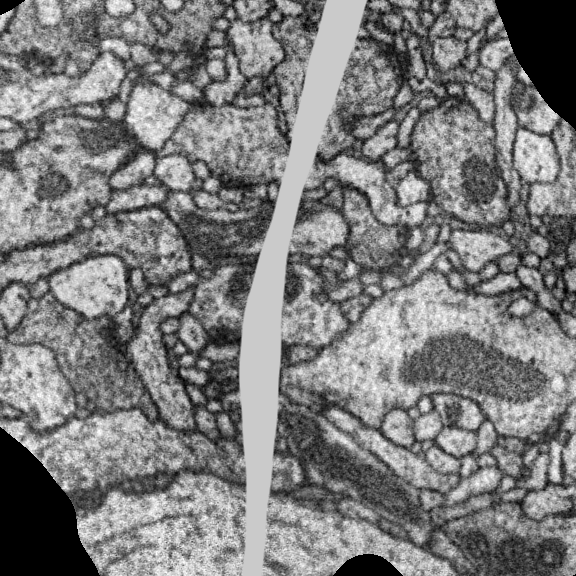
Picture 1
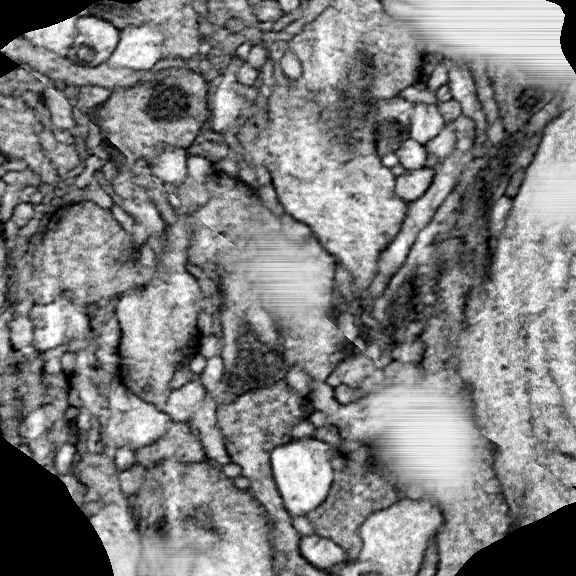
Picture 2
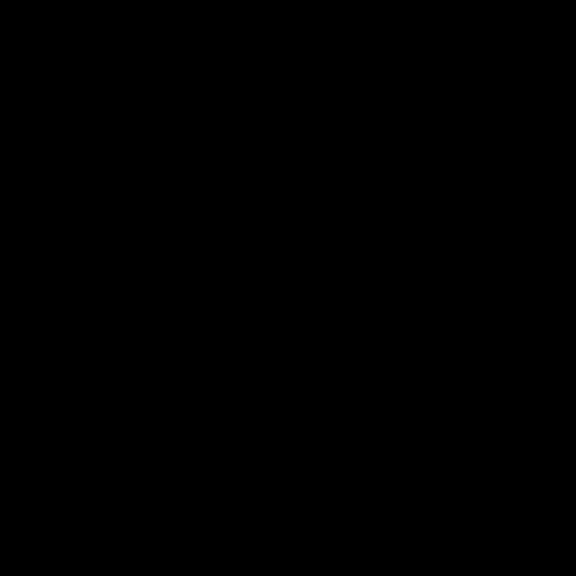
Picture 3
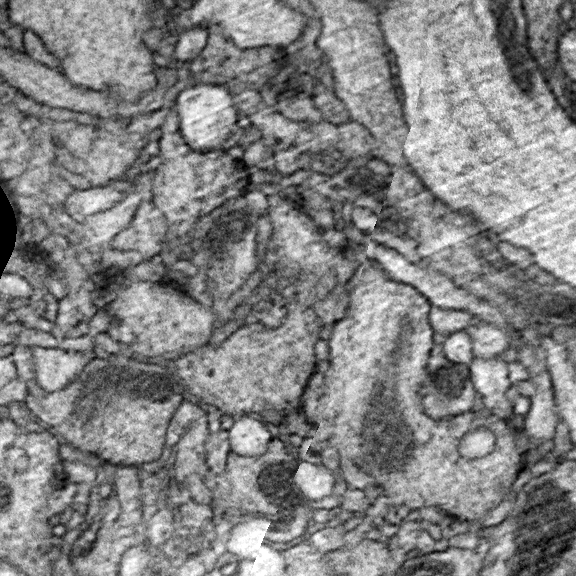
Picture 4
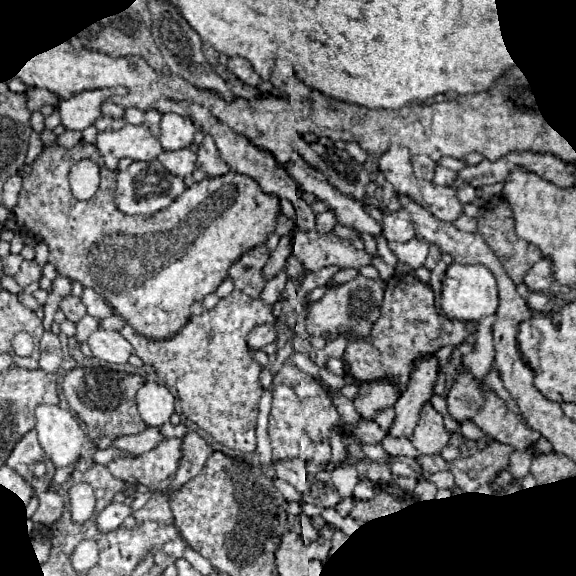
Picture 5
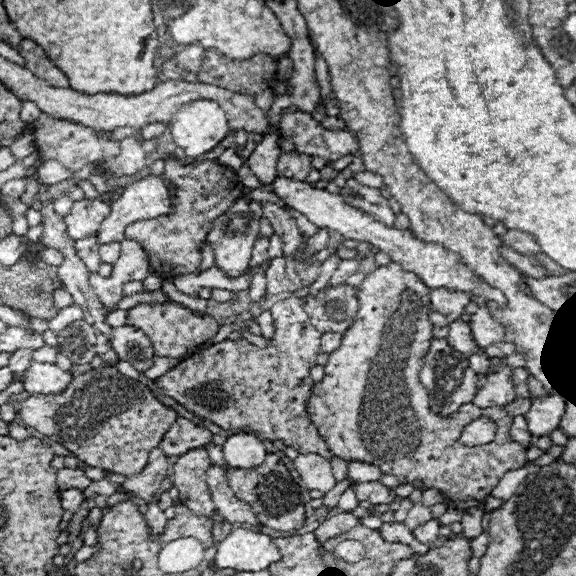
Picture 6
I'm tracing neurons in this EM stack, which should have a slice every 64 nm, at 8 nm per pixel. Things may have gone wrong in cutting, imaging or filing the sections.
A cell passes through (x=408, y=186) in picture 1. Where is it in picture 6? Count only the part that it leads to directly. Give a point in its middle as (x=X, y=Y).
(x=243, y=451)

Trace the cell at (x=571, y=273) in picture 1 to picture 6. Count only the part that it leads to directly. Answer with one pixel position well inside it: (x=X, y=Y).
(x=421, y=513)

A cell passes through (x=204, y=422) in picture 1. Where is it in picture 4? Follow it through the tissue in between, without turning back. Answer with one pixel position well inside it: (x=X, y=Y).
(x=354, y=142)

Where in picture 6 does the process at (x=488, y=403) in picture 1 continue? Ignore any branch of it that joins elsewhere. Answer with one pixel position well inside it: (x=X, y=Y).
(x=369, y=408)

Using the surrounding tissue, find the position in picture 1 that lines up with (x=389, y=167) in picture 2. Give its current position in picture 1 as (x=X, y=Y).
(x=416, y=404)

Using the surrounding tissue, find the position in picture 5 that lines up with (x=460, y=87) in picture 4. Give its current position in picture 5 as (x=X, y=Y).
(x=419, y=29)

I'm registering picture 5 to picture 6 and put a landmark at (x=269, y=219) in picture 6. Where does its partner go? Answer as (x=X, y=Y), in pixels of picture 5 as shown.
(x=358, y=263)

